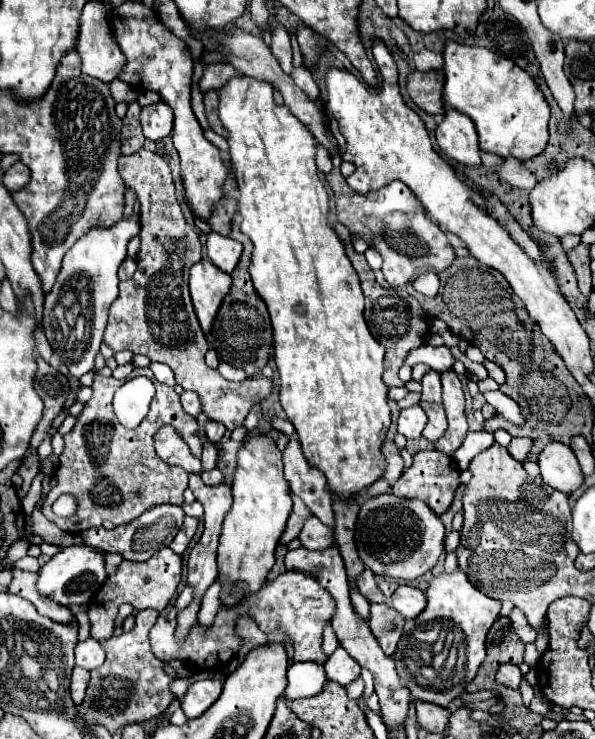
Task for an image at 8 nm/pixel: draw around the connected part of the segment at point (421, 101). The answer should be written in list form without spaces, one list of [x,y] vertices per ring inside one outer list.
[[[431,70],[431,72],[411,72],[409,82],[407,82],[407,92],[411,100],[425,110],[427,114],[443,114],[445,112],[445,102],[443,102],[443,84],[445,84],[445,74],[441,70]]]

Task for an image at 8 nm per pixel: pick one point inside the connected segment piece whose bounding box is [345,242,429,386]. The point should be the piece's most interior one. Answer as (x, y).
(394, 317)

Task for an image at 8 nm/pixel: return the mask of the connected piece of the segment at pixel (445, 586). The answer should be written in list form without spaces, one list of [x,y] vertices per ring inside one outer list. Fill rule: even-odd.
[[[461,570],[439,574],[427,590],[427,608],[413,620],[407,620],[403,636],[395,650],[395,666],[401,684],[409,688],[411,698],[449,706],[477,674],[485,660],[485,638],[497,620],[501,602],[479,592]]]

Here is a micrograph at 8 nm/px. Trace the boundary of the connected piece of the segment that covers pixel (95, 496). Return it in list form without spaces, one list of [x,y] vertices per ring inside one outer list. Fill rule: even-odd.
[[[135,368],[127,376],[127,380],[135,376],[147,376],[157,386],[157,394],[151,402],[149,414],[135,430],[127,430],[125,426],[121,426],[111,406],[115,390],[125,380],[115,380],[115,378],[95,374],[95,382],[91,386],[93,390],[91,400],[85,404],[85,410],[77,416],[73,430],[63,436],[65,450],[59,456],[61,462],[55,470],[57,486],[51,488],[43,504],[43,514],[47,516],[47,520],[51,520],[63,532],[81,532],[93,526],[101,526],[105,520],[113,522],[115,526],[127,524],[157,504],[177,504],[177,506],[183,504],[183,492],[187,488],[189,474],[181,466],[165,464],[155,454],[153,434],[163,424],[171,424],[181,434],[181,438],[185,438],[185,442],[191,448],[191,454],[199,456],[201,454],[201,432],[197,426],[197,420],[181,412],[177,392],[171,386],[159,384],[149,368]],[[65,492],[73,494],[79,502],[79,508],[75,516],[71,518],[59,518],[51,510],[51,504]]]

